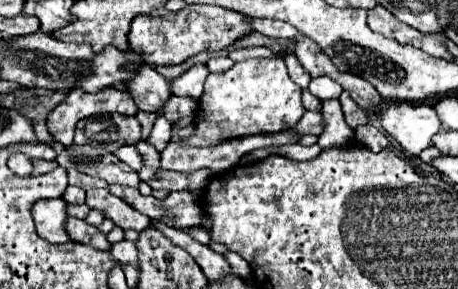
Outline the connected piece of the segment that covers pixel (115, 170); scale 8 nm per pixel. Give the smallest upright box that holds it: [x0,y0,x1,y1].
[56,145,140,187]

